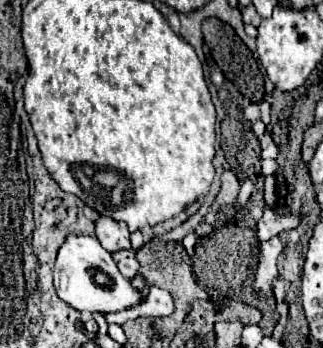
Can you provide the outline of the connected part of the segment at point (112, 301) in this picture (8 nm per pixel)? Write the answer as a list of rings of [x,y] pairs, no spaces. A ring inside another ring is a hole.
[[[67,237],[67,241],[61,245],[57,261],[55,261],[55,271],[53,271],[53,281],[55,281],[55,291],[61,301],[65,301],[69,307],[75,311],[89,311],[89,313],[119,313],[125,309],[131,309],[147,299],[143,291],[131,285],[127,277],[123,277],[111,259],[111,253],[101,247],[101,243],[95,237]],[[103,273],[109,281],[103,285],[97,281],[97,275]]]

